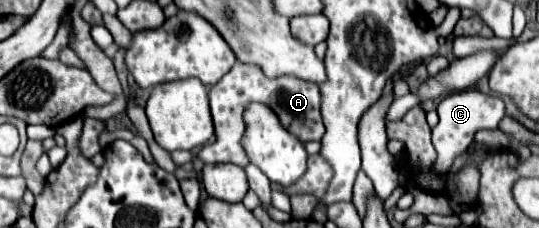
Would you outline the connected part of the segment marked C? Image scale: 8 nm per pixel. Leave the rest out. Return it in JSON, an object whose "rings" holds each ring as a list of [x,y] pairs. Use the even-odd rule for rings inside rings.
{"rings":[[[466,89],[444,98],[437,107],[437,113],[439,122],[437,127],[433,127],[433,147],[437,151],[435,171],[441,171],[441,175],[445,175],[453,161],[461,157],[473,143],[473,135],[479,129],[499,129],[499,123],[505,117],[505,103],[501,97],[493,97],[476,89]]]}

